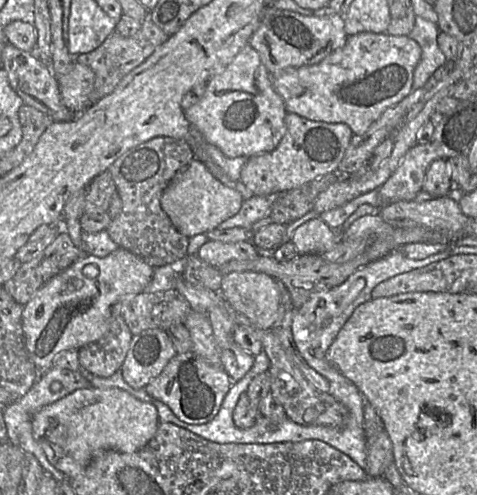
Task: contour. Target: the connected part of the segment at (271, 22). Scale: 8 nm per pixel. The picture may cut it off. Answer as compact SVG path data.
M267 9L257 30L249 40L270 75L286 69L315 65L342 48L346 42L345 21L341 15L327 18L306 17L290 11Z

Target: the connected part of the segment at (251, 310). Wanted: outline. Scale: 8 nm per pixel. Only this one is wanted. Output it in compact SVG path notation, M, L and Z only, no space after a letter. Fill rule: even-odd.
M231 272L223 276L221 295L256 327L271 330L279 316L277 281L262 272Z

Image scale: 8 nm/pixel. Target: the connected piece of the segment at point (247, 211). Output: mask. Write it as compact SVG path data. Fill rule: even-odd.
M273 193L266 197L253 196L242 202L239 212L222 222L217 228L226 230L235 227L250 228L256 221L268 217L272 206L282 193Z

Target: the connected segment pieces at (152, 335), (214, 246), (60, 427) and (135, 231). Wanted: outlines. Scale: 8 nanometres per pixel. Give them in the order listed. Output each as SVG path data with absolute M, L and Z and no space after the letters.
M148 329L133 336L121 367L122 376L130 387L145 388L176 354L167 331Z
M209 240L199 249L196 255L215 268L231 260L251 260L260 256L258 249L252 242L223 243Z
M120 388L79 389L42 407L19 426L19 446L36 458L37 447L66 479L81 473L100 451L135 453L144 448L160 426L157 408Z
M155 137L128 150L115 160L107 170L122 201L120 213L112 219L107 228L108 234L119 247L137 255L152 267L180 263L187 256L189 238L173 226L169 217L161 208L160 201L173 176L194 158L194 150L186 140Z

